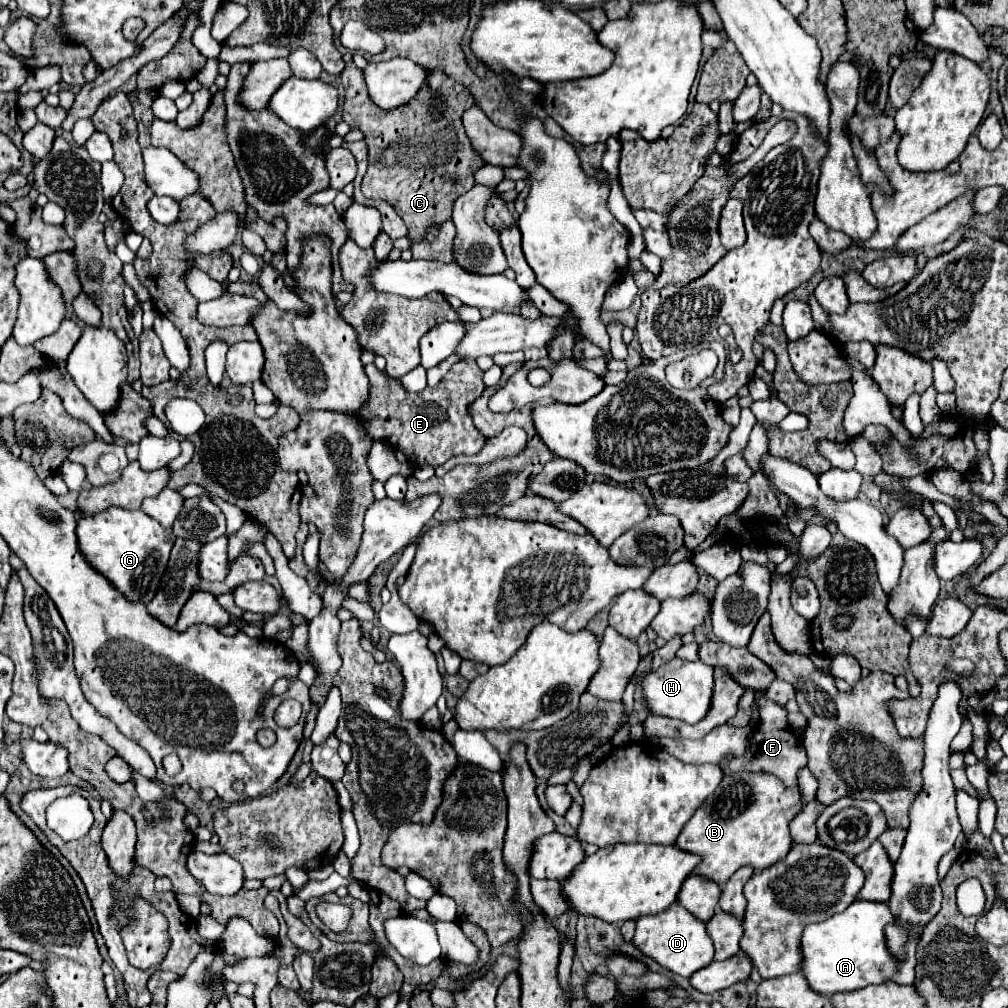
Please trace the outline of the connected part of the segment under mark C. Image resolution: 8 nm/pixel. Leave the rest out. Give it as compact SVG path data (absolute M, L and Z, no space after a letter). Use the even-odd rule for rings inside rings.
M352 60L340 74L346 88L344 122L364 132L370 150L370 166L362 180L366 198L386 200L408 226L408 236L422 240L430 224L442 224L452 216L452 204L458 196L474 186L472 174L484 166L480 154L472 148L460 116L476 104L464 84L454 82L444 72L432 70L430 80L410 104L394 110L378 108L364 84L364 72Z

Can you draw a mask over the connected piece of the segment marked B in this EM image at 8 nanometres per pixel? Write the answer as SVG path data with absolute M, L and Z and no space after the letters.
M742 770L724 774L716 792L710 794L702 808L688 820L676 846L702 856L702 864L694 874L724 886L740 866L752 866L760 872L782 860L794 844L788 826L802 808L804 800L800 788L786 788L782 780L768 772Z

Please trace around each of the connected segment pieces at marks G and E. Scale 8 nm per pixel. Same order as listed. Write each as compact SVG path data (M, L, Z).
M112 506L88 518L78 520L76 528L80 552L86 556L90 566L102 572L112 584L134 602L150 602L154 598L154 588L166 570L170 550L176 536L172 528L164 528L158 520L152 520L142 510L126 510Z
M466 358L454 364L434 388L426 386L422 392L408 392L398 378L386 376L374 364L366 364L372 390L362 414L368 418L368 434L404 452L412 464L440 466L456 454L476 454L484 444L484 436L468 418L466 408L485 390L483 375L476 362Z

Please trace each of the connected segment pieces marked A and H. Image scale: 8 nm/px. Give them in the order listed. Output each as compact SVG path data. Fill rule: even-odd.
M854 900L844 912L830 916L824 922L808 924L802 936L802 954L804 966L802 974L806 976L810 988L820 994L832 996L838 992L850 992L858 988L866 988L870 984L886 984L896 976L896 968L900 968L900 984L910 984L914 978L916 966L916 946L920 942L920 926L910 924L908 940L904 944L904 960L898 960L886 944L884 928L888 924L898 924L886 902L866 902Z
M674 658L664 666L660 666L656 672L644 676L642 688L644 688L646 706L652 714L662 714L662 716L684 720L688 724L696 724L710 712L710 700L714 690L712 668L700 660L688 662L688 660Z

